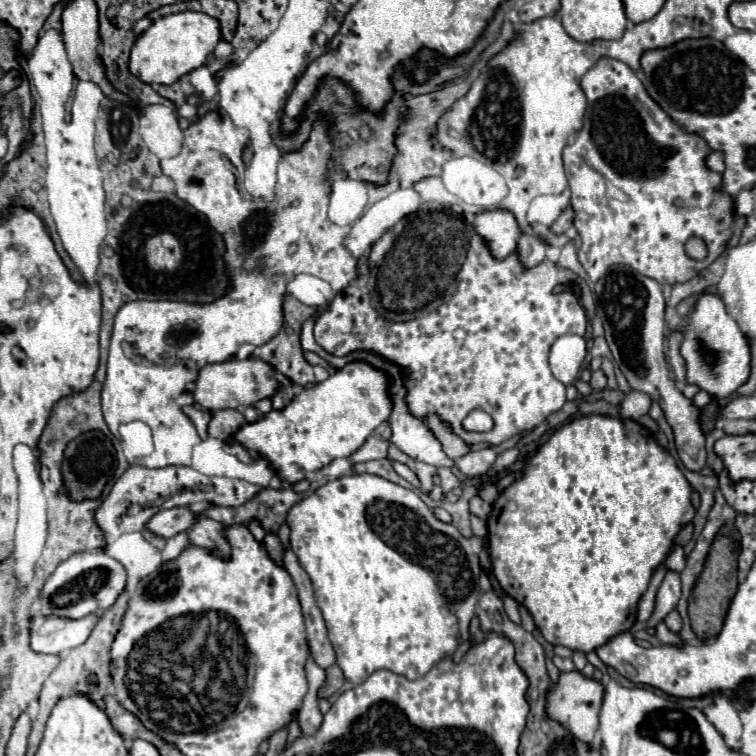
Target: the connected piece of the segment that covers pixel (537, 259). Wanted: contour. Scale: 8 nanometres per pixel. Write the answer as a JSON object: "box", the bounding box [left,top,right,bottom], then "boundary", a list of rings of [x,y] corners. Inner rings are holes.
{"box":[518,234,546,266],"boundary":[[[522,234],[518,240],[518,252],[520,252],[520,258],[526,266],[536,266],[544,260],[546,244],[536,234]]]}

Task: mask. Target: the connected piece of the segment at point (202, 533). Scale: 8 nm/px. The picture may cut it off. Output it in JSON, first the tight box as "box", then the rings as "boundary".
{"box":[188,514,230,556],"boundary":[[[196,514],[196,522],[194,526],[188,530],[188,538],[192,544],[214,550],[220,556],[228,556],[230,546],[222,534],[222,524],[214,522],[212,518],[208,518],[206,514]]]}

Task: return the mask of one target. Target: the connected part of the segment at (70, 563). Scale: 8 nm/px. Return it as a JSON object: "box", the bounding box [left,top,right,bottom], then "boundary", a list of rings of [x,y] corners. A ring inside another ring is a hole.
{"box":[40,550,126,620],"boundary":[[[102,550],[80,552],[64,560],[46,580],[40,592],[40,614],[70,620],[78,620],[88,614],[98,614],[114,604],[124,586],[126,586],[126,570],[120,562],[108,558]]]}

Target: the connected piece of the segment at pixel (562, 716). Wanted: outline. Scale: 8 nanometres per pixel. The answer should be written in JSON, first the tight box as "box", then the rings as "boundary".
{"box":[546,670,604,742],"boundary":[[[574,670],[568,674],[560,674],[558,684],[554,684],[554,688],[550,690],[550,694],[546,698],[546,710],[554,720],[564,724],[576,738],[580,738],[582,742],[592,742],[594,732],[598,728],[598,712],[602,706],[602,696],[604,696],[602,684],[598,684],[596,680],[586,678],[578,670]]]}

